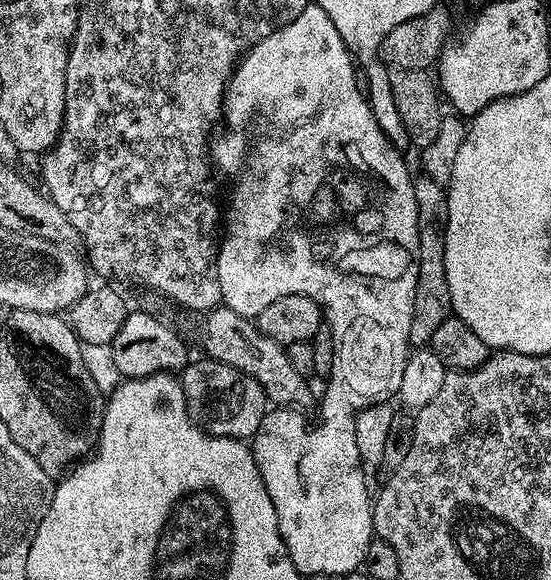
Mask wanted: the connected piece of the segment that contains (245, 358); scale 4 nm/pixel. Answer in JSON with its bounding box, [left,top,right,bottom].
[206,307,309,407]

